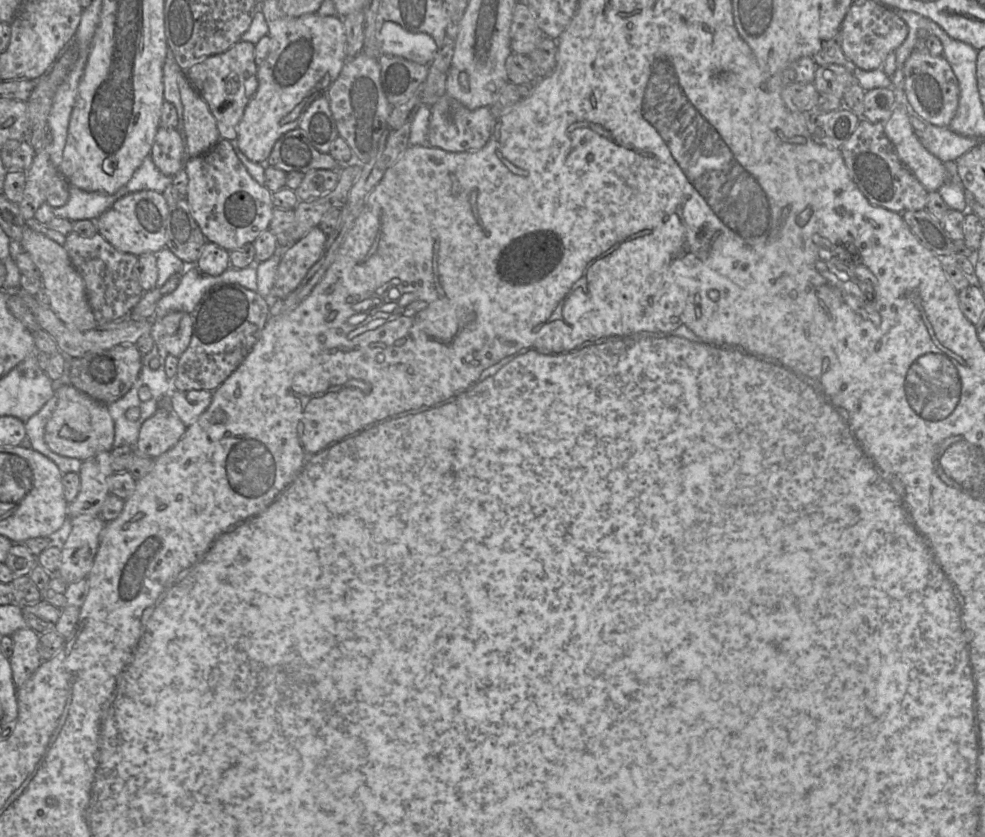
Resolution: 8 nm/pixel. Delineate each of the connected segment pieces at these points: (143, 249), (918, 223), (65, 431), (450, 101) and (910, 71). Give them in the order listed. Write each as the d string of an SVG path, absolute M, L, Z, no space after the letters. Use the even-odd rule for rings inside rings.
M142 190L121 197L97 219L90 220L95 221L98 233L102 235L115 249L120 252L139 256L147 252L157 253L159 250L166 247L168 214L169 206L162 193L154 190Z
M926 209L905 211L901 216L920 243L936 256L949 256L954 253L953 240L942 223Z
M71 384L56 391L57 405L45 427L45 443L54 453L82 462L101 452L111 452L114 442L114 421L107 405L82 393Z
M444 94L430 109L428 145L448 152L466 152L481 149L490 139L495 119L489 107L469 109L456 99Z
M914 49L904 64L903 72L904 93L911 111L926 123L949 128L958 108L959 85L944 56L932 56Z

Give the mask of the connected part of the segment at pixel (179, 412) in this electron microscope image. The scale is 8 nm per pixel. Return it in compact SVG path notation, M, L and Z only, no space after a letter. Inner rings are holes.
M172 389L170 397L171 410L179 417L183 424L188 427L209 407L212 402L213 391L178 391Z

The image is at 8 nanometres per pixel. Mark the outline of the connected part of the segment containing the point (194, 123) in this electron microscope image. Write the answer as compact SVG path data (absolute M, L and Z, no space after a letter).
M185 71L178 76L178 87L183 105L187 160L208 151L221 137L208 104L187 78Z

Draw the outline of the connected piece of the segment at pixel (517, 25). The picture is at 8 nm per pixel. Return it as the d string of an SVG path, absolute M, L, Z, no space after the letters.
M517 2L513 9L510 27L510 48L512 53L530 54L545 34L539 28L535 15L525 3Z

